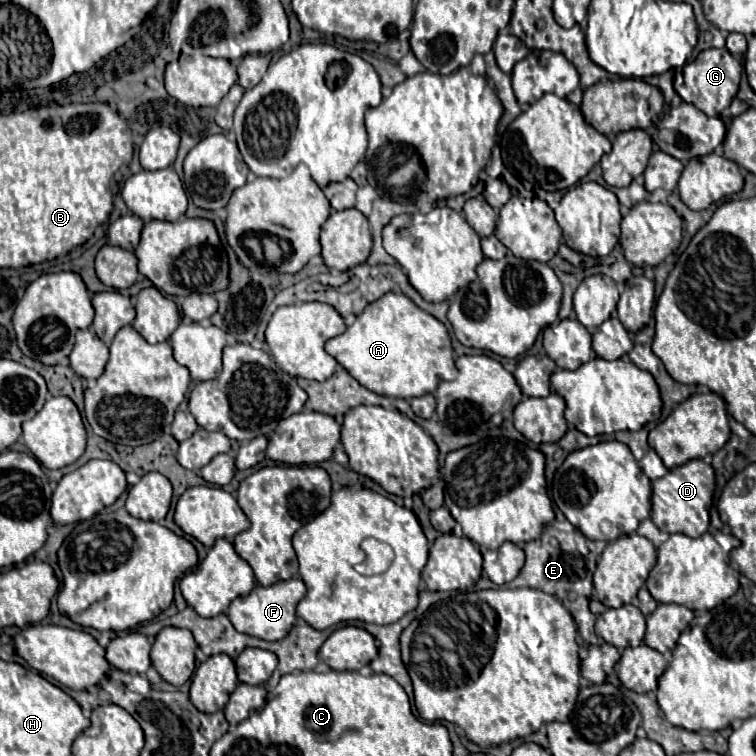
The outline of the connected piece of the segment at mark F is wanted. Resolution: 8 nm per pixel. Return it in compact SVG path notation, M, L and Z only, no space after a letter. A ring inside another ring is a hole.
M301 578L283 580L283 582L277 582L267 588L257 584L249 596L243 596L243 598L237 598L231 602L227 616L237 632L243 632L243 634L249 634L249 636L255 636L261 640L281 640L283 636L287 636L287 632L295 624L295 608L299 604L299 600L305 596L305 592L307 592L307 588Z

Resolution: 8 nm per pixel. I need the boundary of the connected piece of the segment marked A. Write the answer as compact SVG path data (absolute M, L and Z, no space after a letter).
M387 292L379 300L371 302L351 324L343 334L327 340L325 350L355 378L359 384L363 384L367 390L381 394L381 396L391 396L391 398L415 398L423 394L435 392L439 384L439 374L437 366L433 362L433 352L439 350L451 350L451 338L447 334L447 328L443 322L439 322L435 316L429 312L421 310L411 298L403 296L403 292Z

